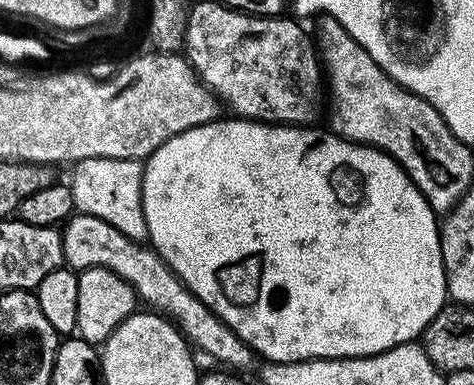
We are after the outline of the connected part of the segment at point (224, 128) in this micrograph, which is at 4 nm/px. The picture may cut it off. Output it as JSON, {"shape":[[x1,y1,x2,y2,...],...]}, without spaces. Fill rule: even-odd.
{"shape":[[226,118,211,120,208,124,198,124,196,128,190,128,181,134,171,136,169,142,161,145,152,156,147,157,143,164,143,213,147,223,147,240,159,257,179,275,183,285,197,298,201,298,201,302,205,302,207,309,213,314,217,314,217,318,221,318,221,322,225,322,225,326,229,326,229,330,233,330,233,334,237,338,241,338,241,342,248,344,252,352,258,354,267,362,297,363,301,360,331,360,343,357,373,356,379,352,389,351,390,348,397,347,399,344,409,343,416,338,422,337,426,333,429,322,433,322,436,314,448,303,448,298,447,287,445,286,445,266,441,258,441,242,439,241,441,224,437,219,437,213,431,209,419,187,407,177,407,171,391,156,387,156,385,153,364,144,355,144,351,140,342,140,341,137,336,136,330,130,318,132,318,127,315,126,265,124,262,120,244,120,242,118,227,119,231,120,226,120]]}

